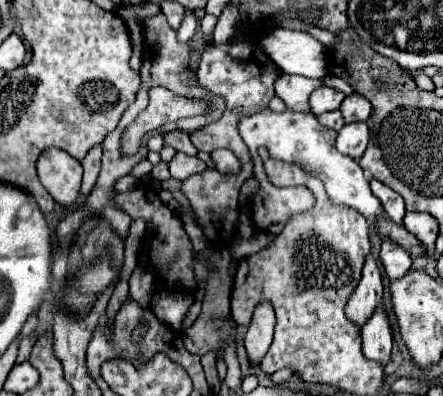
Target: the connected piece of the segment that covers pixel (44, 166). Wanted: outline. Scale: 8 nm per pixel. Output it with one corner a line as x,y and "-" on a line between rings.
58,148
44,150
38,158
38,176
56,202
70,206
78,200
82,166
64,150

